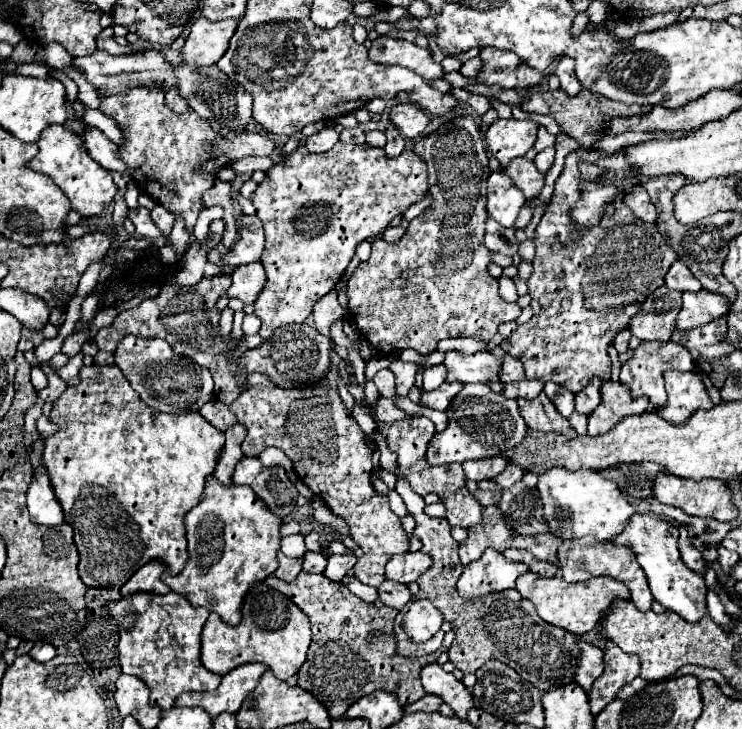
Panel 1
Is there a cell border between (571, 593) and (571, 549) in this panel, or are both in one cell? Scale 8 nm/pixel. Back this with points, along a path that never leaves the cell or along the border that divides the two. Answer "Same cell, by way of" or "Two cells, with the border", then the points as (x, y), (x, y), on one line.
Two cells, with the border (558, 574), (569, 583), (588, 581), (598, 576), (615, 578), (628, 586), (631, 599)

